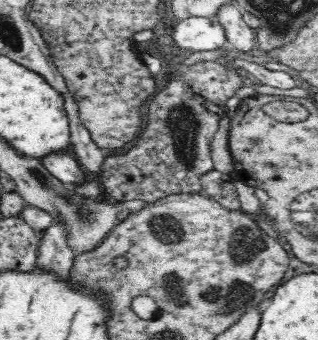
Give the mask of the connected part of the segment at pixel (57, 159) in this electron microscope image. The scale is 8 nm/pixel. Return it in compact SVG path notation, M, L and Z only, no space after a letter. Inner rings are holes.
M54 152L54 154L50 154L50 156L44 156L44 158L42 158L42 164L44 164L44 166L50 170L50 174L56 176L62 184L78 186L78 184L86 184L86 182L88 182L88 180L86 180L86 172L82 170L80 162L78 162L72 154L68 154L68 152L64 152L64 154Z

